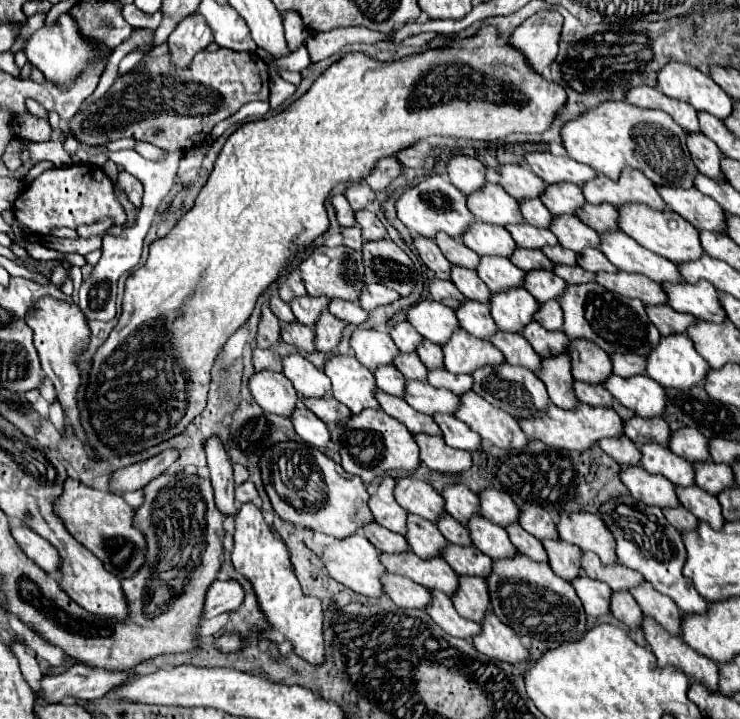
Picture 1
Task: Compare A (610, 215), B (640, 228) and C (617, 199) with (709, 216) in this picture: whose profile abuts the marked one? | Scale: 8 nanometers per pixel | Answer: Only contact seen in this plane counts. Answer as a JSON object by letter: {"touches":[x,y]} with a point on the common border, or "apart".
{"A":"apart","B":{"touches":[684,218]},"C":{"touches":[660,196]}}

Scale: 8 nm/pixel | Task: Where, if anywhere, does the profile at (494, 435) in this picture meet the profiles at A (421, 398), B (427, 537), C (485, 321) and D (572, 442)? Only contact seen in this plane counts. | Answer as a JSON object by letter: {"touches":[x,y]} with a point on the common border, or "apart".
{"A":{"touches":[458,405]},"B":"apart","C":"apart","D":{"touches":[521,428]}}

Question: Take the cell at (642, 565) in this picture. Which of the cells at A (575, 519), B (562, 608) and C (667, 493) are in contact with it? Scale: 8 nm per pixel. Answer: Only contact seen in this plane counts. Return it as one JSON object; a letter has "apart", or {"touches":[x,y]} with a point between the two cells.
{"A":{"touches":[610,535]},"B":"apart","C":{"touches":[645,502]}}

